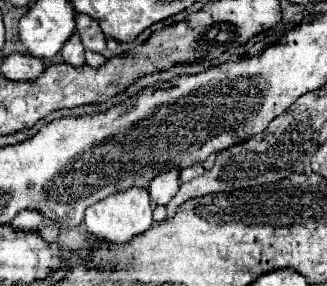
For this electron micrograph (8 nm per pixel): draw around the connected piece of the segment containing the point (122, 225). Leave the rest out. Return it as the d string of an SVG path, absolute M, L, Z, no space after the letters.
M130 188L126 192L112 194L96 204L92 204L86 210L84 224L90 234L104 238L108 242L128 242L130 238L146 232L152 226L152 206L150 206L150 196L148 190L144 188Z

